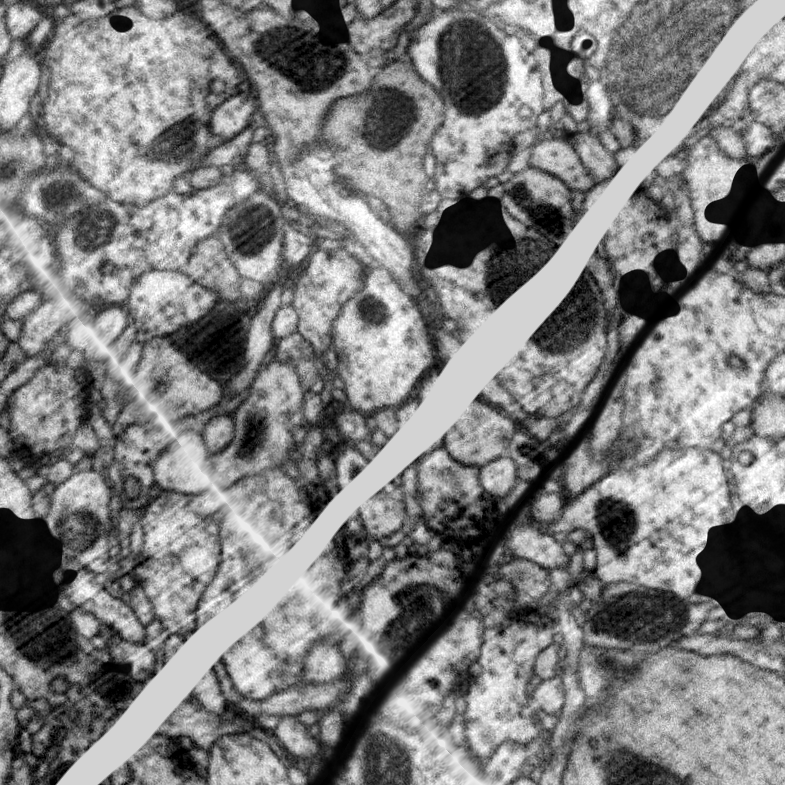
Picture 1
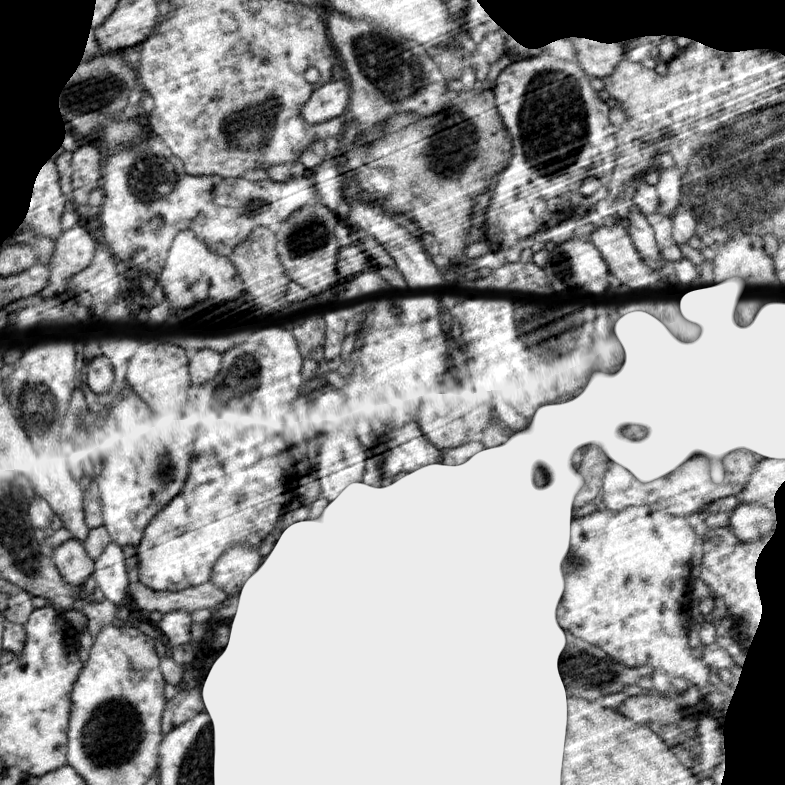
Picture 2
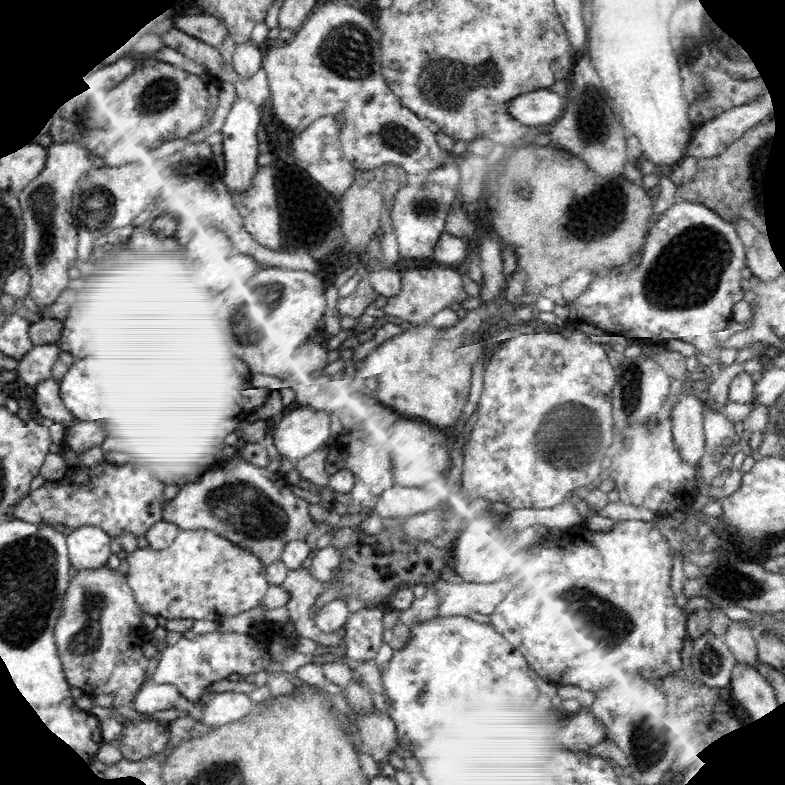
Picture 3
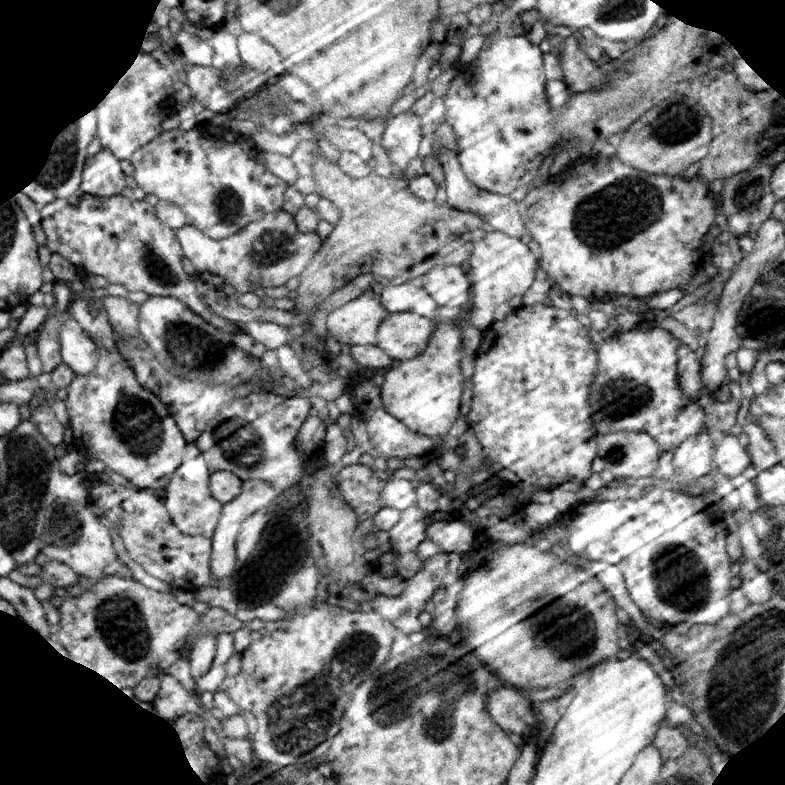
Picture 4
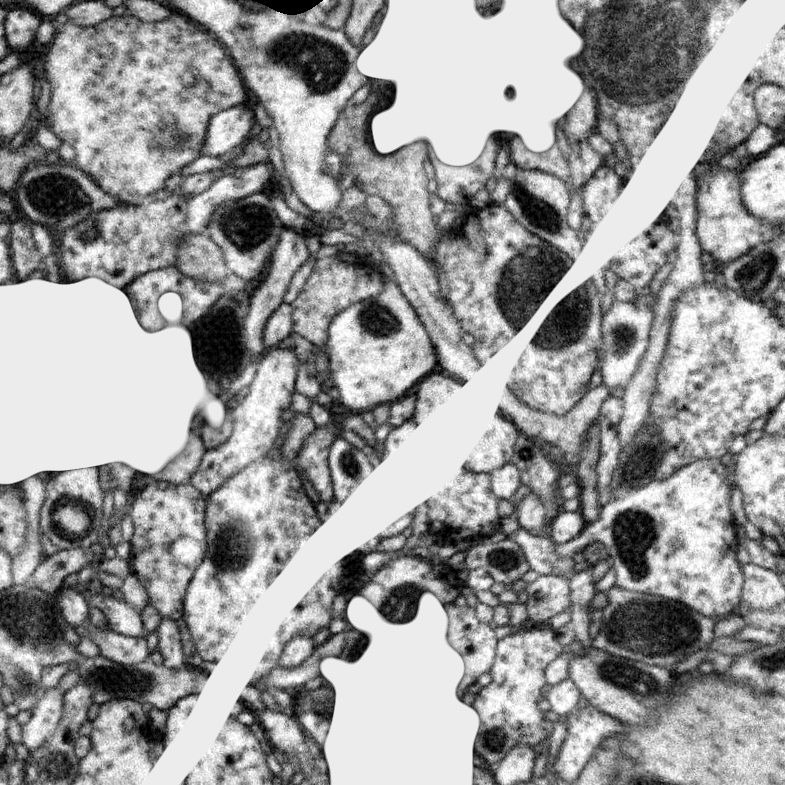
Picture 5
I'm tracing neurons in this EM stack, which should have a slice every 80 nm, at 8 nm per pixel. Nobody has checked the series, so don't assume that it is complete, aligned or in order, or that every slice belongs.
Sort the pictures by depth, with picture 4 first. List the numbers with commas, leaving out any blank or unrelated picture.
4, 3, 2, 1, 5

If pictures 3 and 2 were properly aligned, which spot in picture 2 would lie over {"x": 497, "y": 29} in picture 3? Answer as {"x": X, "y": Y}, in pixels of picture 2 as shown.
{"x": 251, "y": 55}

